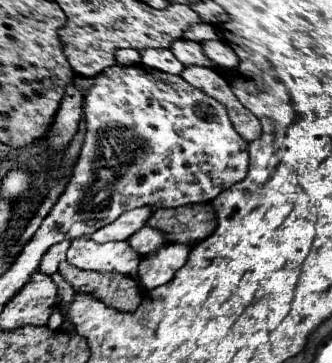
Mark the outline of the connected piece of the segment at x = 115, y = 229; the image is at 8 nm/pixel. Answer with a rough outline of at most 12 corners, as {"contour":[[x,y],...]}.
{"contour":[[130,210],[94,232],[96,242],[128,240],[150,218],[152,210]]}

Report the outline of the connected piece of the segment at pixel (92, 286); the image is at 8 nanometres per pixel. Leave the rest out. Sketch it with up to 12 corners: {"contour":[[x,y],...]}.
{"contour":[[66,260],[58,272],[76,292],[110,308],[134,312],[142,290],[124,274],[76,270]]}

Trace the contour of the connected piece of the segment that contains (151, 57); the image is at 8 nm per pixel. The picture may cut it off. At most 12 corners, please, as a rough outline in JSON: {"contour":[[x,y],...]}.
{"contour":[[142,50],[142,64],[180,74],[182,62],[170,50]]}

